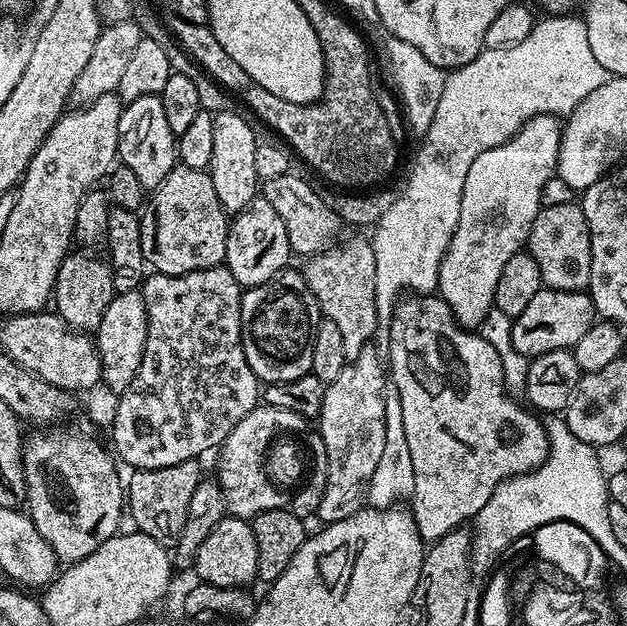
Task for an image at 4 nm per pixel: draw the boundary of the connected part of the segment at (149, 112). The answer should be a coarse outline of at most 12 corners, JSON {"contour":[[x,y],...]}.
{"contour":[[160,94],[124,103],[117,157],[146,192],[178,165]]}

